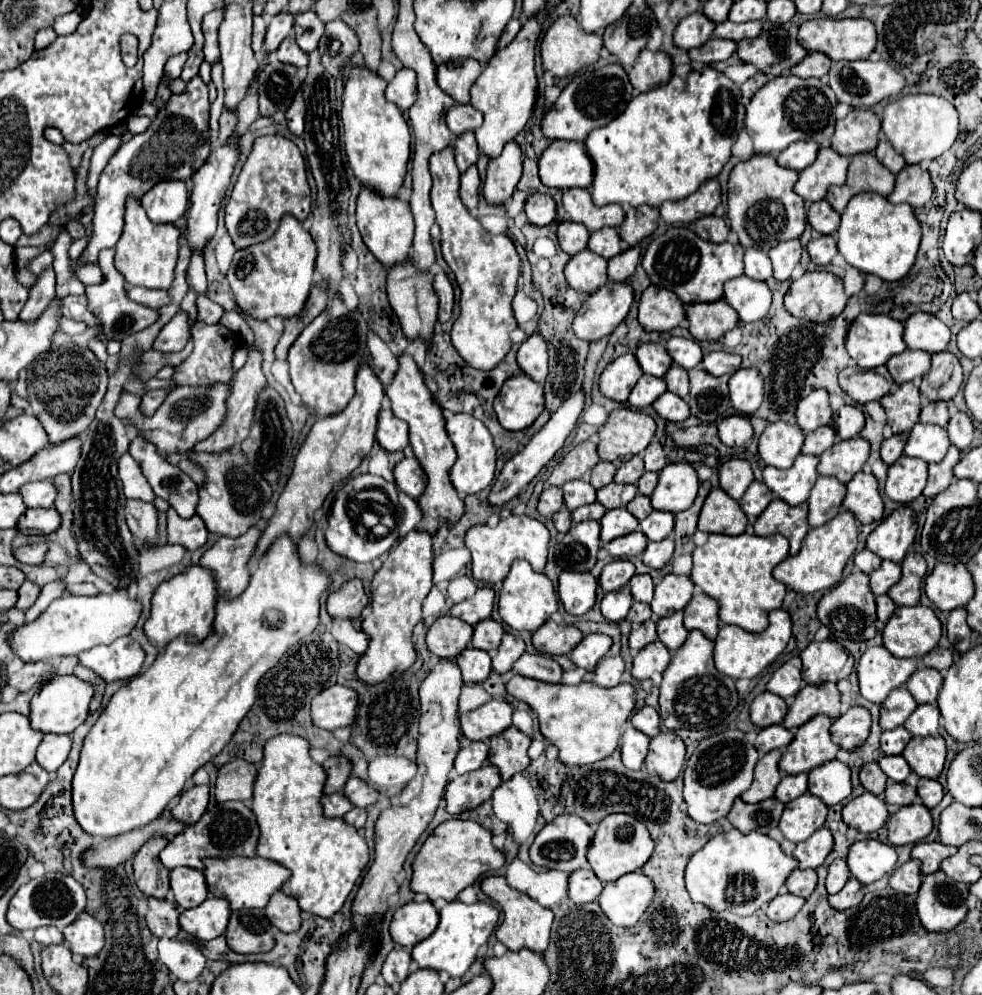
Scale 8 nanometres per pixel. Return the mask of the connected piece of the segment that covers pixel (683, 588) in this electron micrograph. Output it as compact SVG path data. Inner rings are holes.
M667 574L657 586L655 586L655 596L651 602L651 610L655 616L663 618L671 612L683 610L693 594L693 582L689 576L677 576L677 574Z

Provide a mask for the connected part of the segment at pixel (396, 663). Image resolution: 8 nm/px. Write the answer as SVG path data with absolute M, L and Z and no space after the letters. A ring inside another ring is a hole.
M411 530L403 536L387 554L381 570L371 582L371 614L363 618L363 632L369 634L371 642L367 652L357 664L357 676L365 684L377 684L391 678L393 672L403 672L415 662L415 648L411 642L413 626L421 620L421 606L431 582L431 564L433 564L433 544L429 532Z

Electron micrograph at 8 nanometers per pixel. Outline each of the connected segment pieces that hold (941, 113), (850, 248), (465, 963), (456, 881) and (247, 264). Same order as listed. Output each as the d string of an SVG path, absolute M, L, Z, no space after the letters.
M909 94L889 102L883 110L883 132L895 152L903 154L907 164L919 164L927 160L935 160L945 150L951 148L959 134L957 110L951 102L931 94Z
M861 192L851 198L841 214L841 226L837 232L839 252L847 264L863 274L875 274L887 282L901 280L911 270L921 242L921 226L913 208L909 204L891 204L887 198L873 192Z
M459 900L447 902L439 910L439 926L431 934L431 938L425 938L423 942L415 944L411 950L413 960L419 968L431 968L431 970L445 970L449 976L463 976L471 964L477 958L477 952L483 944L487 944L491 932L495 930L499 922L499 910L485 902L475 904L463 904Z
M447 820L439 824L435 832L425 840L413 862L411 890L427 894L429 900L455 900L463 888L473 886L481 876L499 870L505 864L505 852L491 844L491 836L493 834L489 830L473 820Z
M285 214L275 236L263 244L235 252L233 262L227 270L227 280L231 284L237 308L257 320L267 320L271 316L291 318L299 314L313 284L315 256L315 242L309 232L303 230L297 218Z

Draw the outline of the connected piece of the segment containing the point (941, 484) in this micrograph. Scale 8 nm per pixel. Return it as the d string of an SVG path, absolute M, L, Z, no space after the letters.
M951 446L947 456L941 462L929 464L929 482L927 482L925 490L923 490L925 496L935 498L939 492L949 488L949 484L953 482L953 466L959 462L959 458L961 458L959 448Z

